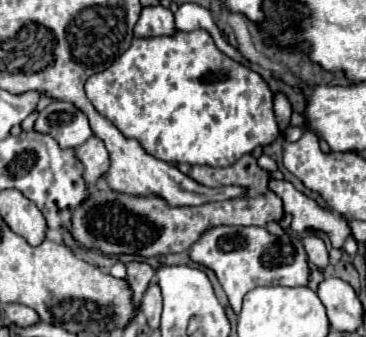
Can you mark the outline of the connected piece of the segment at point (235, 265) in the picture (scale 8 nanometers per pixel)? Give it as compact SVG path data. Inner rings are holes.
M218 226L218 228L212 228L206 234L202 234L200 242L196 242L190 248L190 258L216 272L216 276L228 296L228 302L236 314L240 314L240 310L242 310L244 294L250 292L252 288L256 288L256 286L308 286L308 276L310 276L310 266L306 260L302 240L296 234L292 234L290 230L286 230L286 234L278 238L260 226Z

